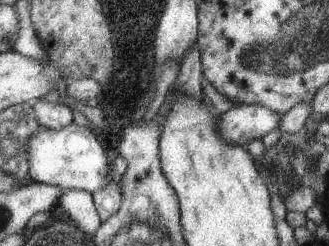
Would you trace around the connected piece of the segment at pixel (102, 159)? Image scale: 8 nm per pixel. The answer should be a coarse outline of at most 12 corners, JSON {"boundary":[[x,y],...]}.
{"boundary":[[39,126],[28,149],[33,182],[91,193],[109,184],[94,129]]}

